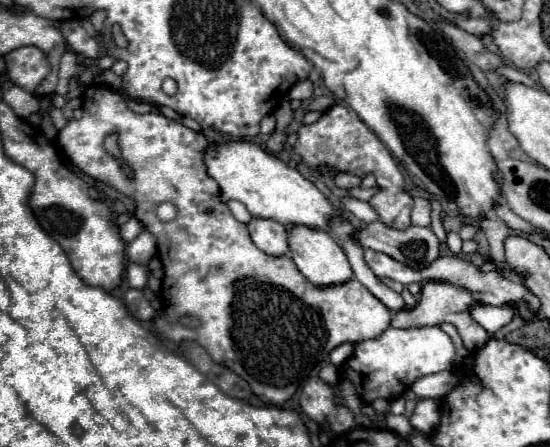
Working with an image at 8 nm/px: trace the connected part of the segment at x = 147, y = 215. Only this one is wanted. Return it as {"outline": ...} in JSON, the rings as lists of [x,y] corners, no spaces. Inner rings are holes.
{"outline":[[[90,85],[84,95],[82,117],[78,121],[68,121],[68,125],[58,133],[58,143],[74,167],[130,197],[136,203],[134,215],[156,237],[158,257],[164,267],[164,313],[154,319],[156,331],[174,343],[194,341],[204,347],[214,363],[240,375],[260,401],[268,405],[286,403],[308,379],[316,363],[328,357],[334,347],[340,343],[360,343],[364,339],[378,337],[390,327],[390,309],[382,305],[360,281],[352,279],[344,285],[318,287],[296,269],[290,257],[268,257],[264,251],[256,249],[246,225],[232,217],[228,205],[220,199],[216,181],[206,175],[206,167],[202,163],[202,151],[208,147],[206,137],[184,127],[180,121],[168,119],[160,113],[134,113],[118,91],[112,91],[106,85]],[[108,133],[118,133],[118,145],[122,151],[120,159],[108,155],[104,149],[104,137]],[[124,165],[132,169],[132,175],[126,173]],[[166,201],[178,211],[172,221],[160,221],[156,217],[158,205]],[[210,207],[214,213],[206,213]],[[182,315],[198,317],[200,327],[184,329],[184,325],[180,325]]]}

